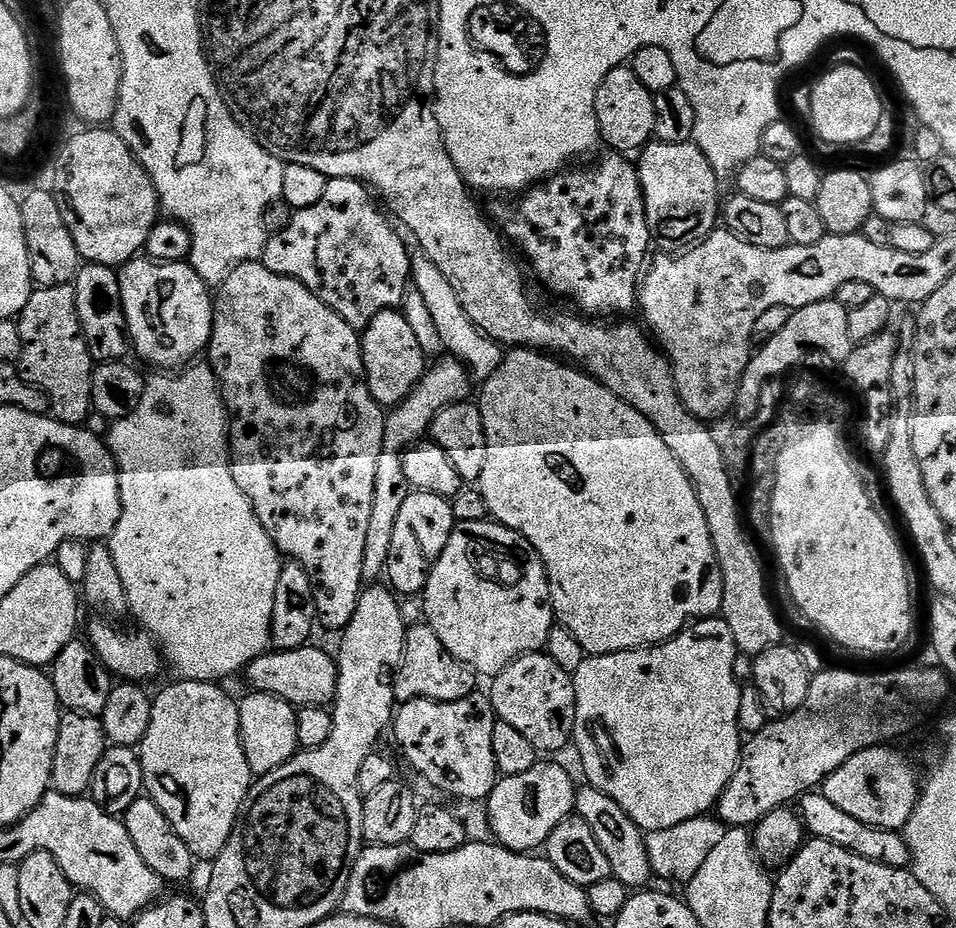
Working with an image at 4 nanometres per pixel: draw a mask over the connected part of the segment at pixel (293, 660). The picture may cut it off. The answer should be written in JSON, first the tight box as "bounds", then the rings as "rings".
{"bounds":[243,646,336,706],"rings":[[[305,646],[289,652],[269,650],[254,658],[244,669],[243,679],[248,679],[248,688],[254,692],[269,692],[293,706],[328,706],[336,698],[336,661],[333,653],[320,648]]]}

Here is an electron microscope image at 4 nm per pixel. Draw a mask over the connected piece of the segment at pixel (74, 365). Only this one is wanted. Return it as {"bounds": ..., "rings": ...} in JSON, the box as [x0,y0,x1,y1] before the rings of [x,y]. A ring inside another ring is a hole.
{"bounds":[18,284,94,425],"rings":[[[72,284],[37,287],[20,311],[18,323],[22,334],[22,358],[18,365],[20,377],[46,393],[48,407],[55,419],[63,424],[83,425],[94,410],[94,361],[82,334],[75,287]]]}

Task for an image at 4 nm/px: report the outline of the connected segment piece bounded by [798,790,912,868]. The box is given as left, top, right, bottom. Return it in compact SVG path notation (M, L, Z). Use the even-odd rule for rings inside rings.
M813 790L801 796L798 801L798 815L804 821L809 837L834 842L834 846L842 846L862 858L870 858L886 866L908 868L912 863L910 846L899 831L891 832L874 826L866 826L866 822L858 822L858 818L850 818L850 814L838 810L838 806L834 806L834 802L830 802L830 798L826 798L823 791Z

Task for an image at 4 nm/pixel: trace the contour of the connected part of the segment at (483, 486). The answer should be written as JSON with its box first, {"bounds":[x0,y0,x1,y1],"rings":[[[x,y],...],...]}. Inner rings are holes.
{"bounds":[478,347,724,656],"rings":[[[513,347],[509,352],[512,353],[509,356],[507,353],[501,359],[495,374],[483,381],[481,388],[484,389],[478,399],[486,434],[486,463],[482,466],[478,487],[487,515],[495,523],[522,534],[522,538],[526,538],[526,542],[530,542],[530,546],[534,546],[542,558],[548,575],[553,617],[566,626],[566,630],[570,630],[578,642],[582,642],[582,650],[588,656],[651,648],[653,644],[664,644],[695,621],[715,617],[724,607],[722,570],[714,550],[710,526],[706,526],[706,514],[702,514],[702,502],[698,502],[696,487],[690,482],[686,470],[682,470],[682,462],[674,458],[674,450],[662,442],[658,430],[654,430],[654,426],[641,412],[622,402],[622,398],[606,390],[606,386],[579,367],[569,366],[540,350]]]}

